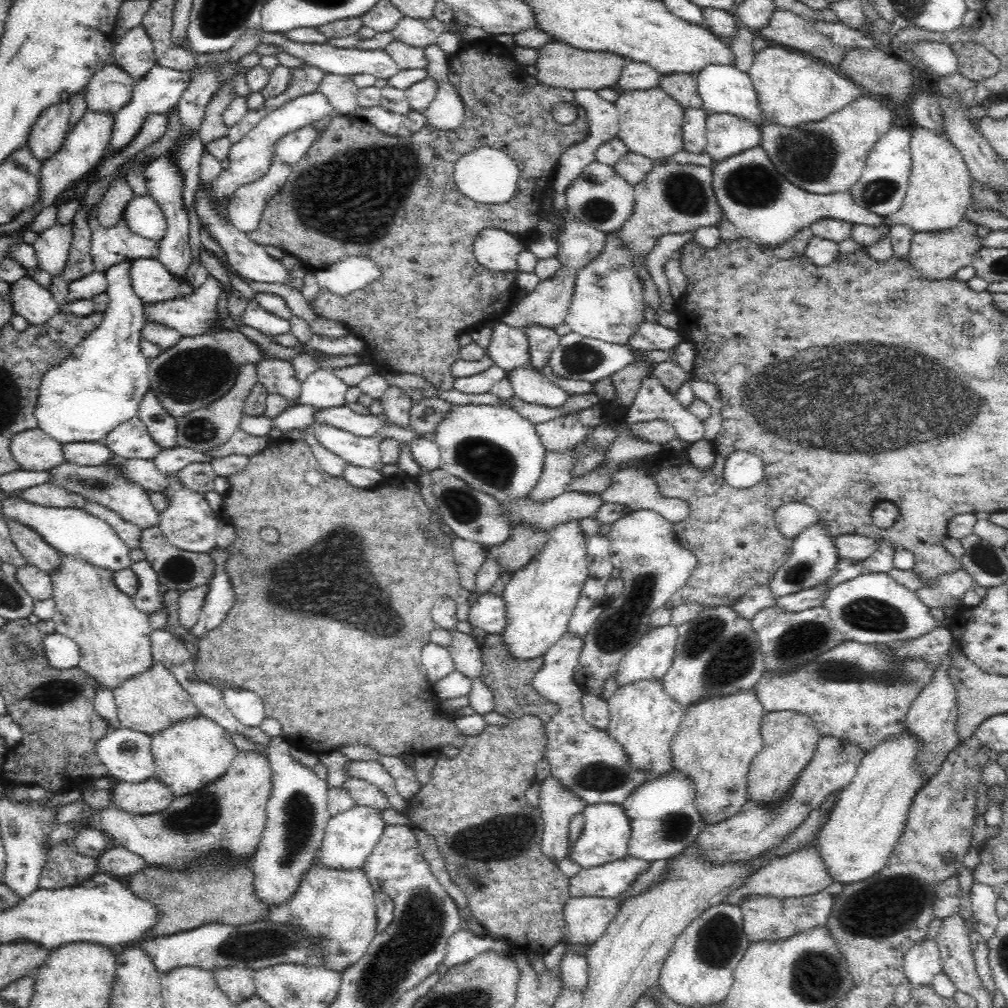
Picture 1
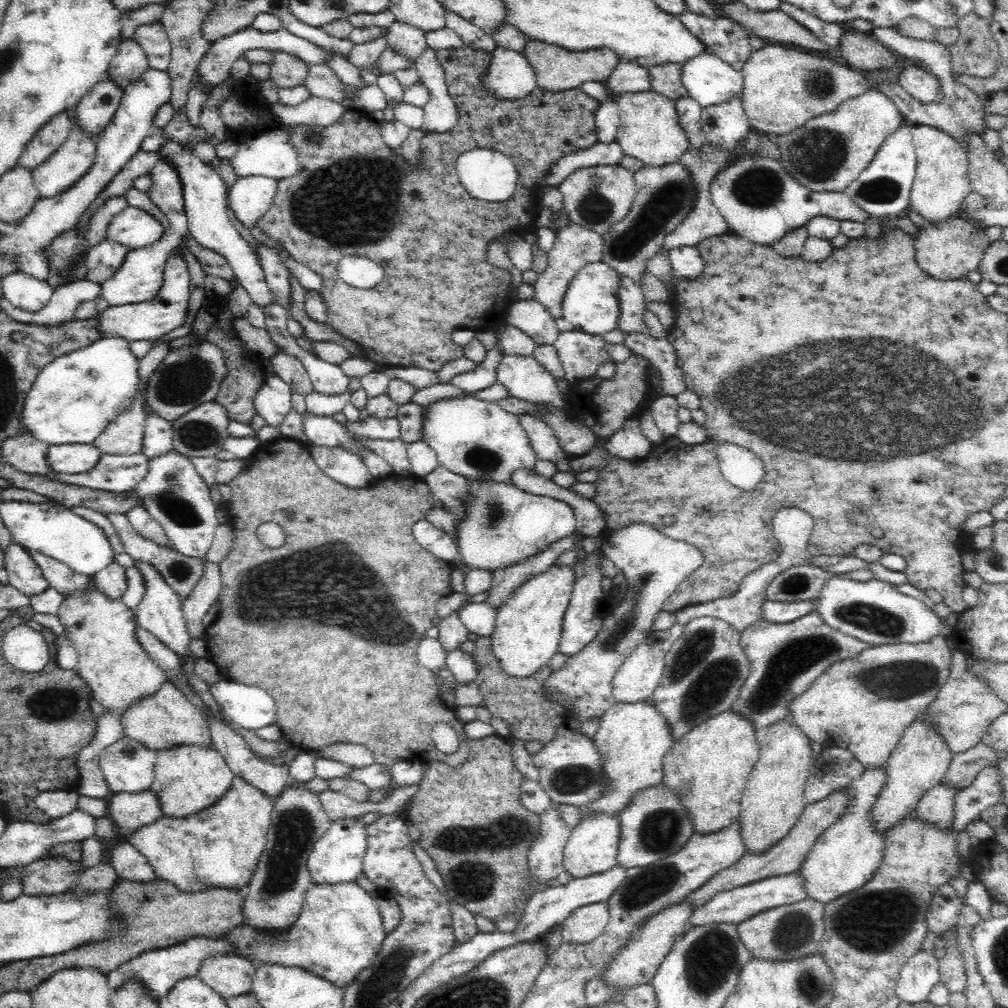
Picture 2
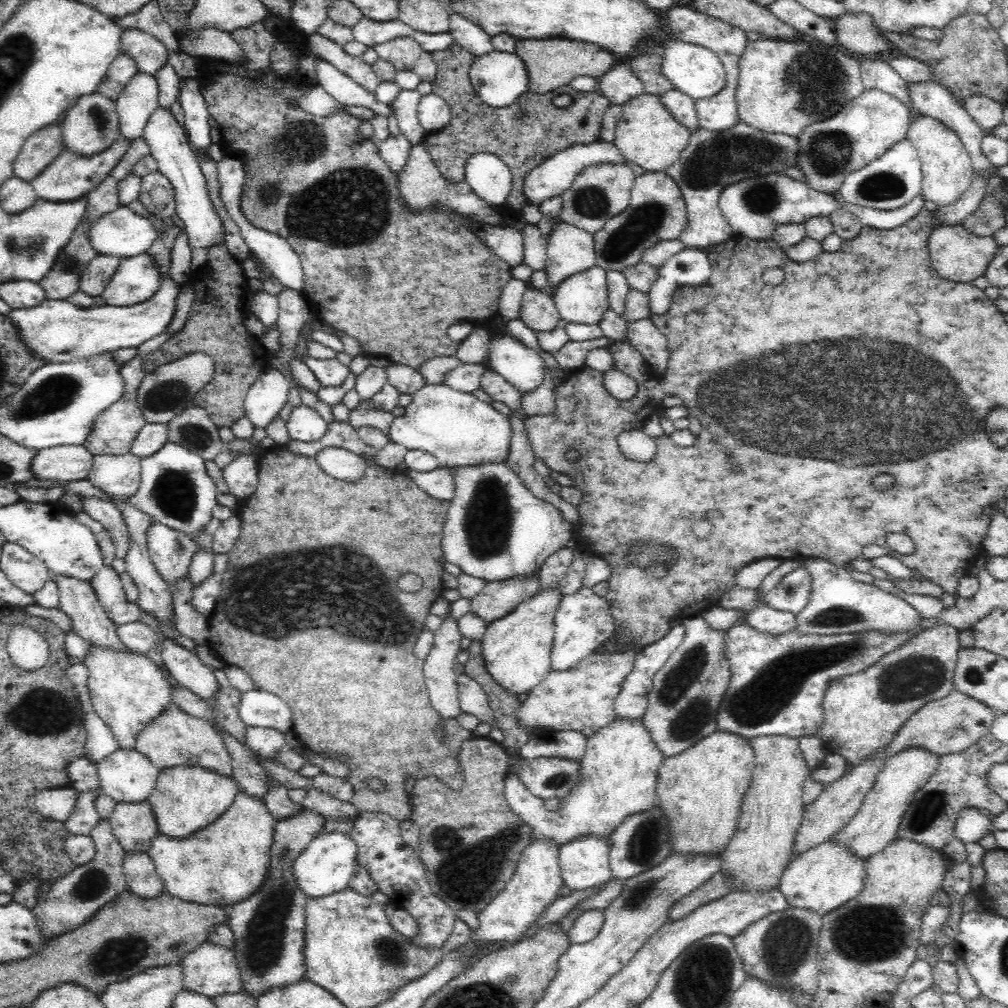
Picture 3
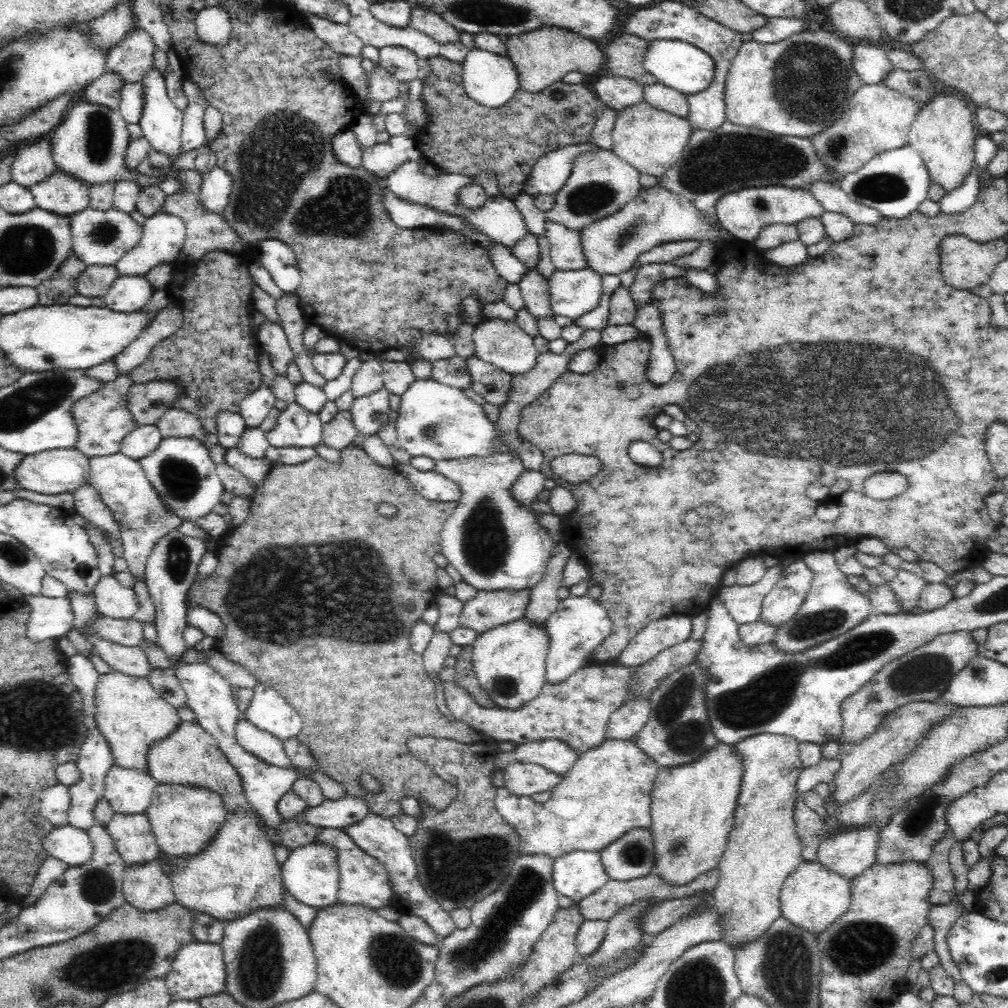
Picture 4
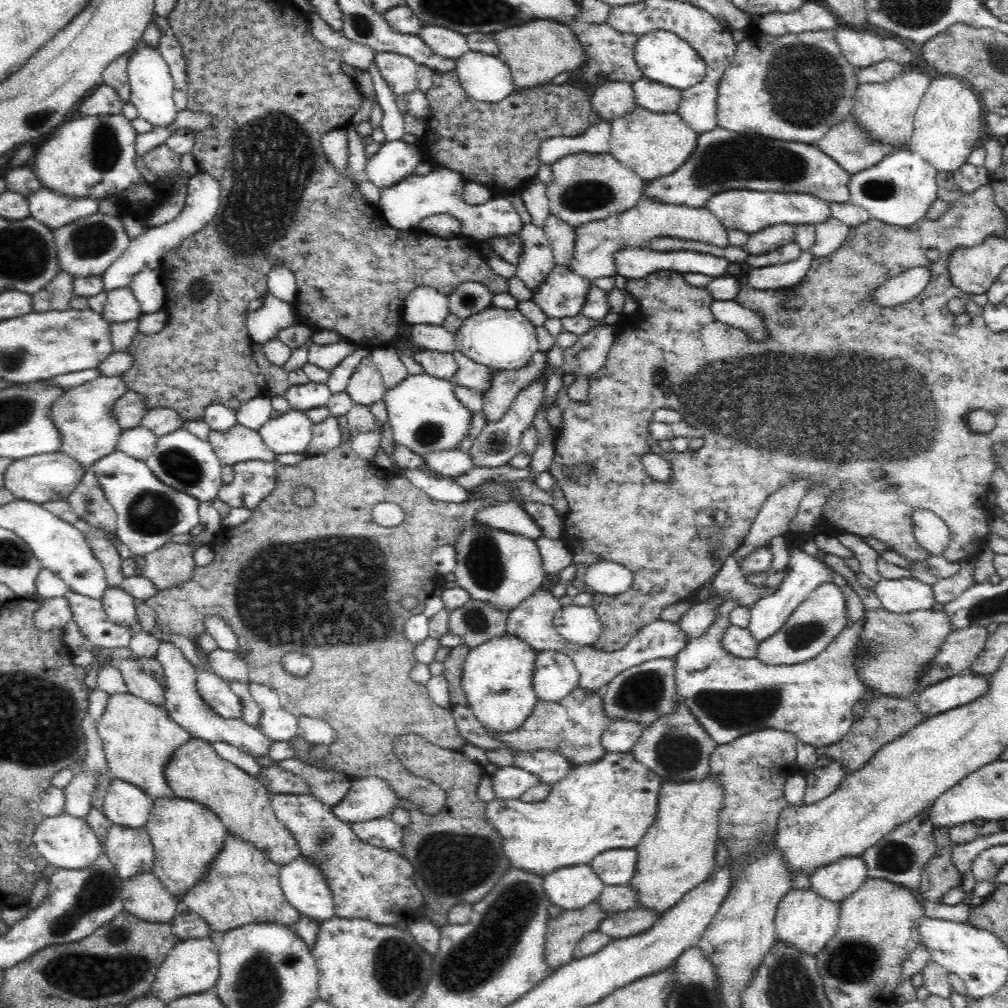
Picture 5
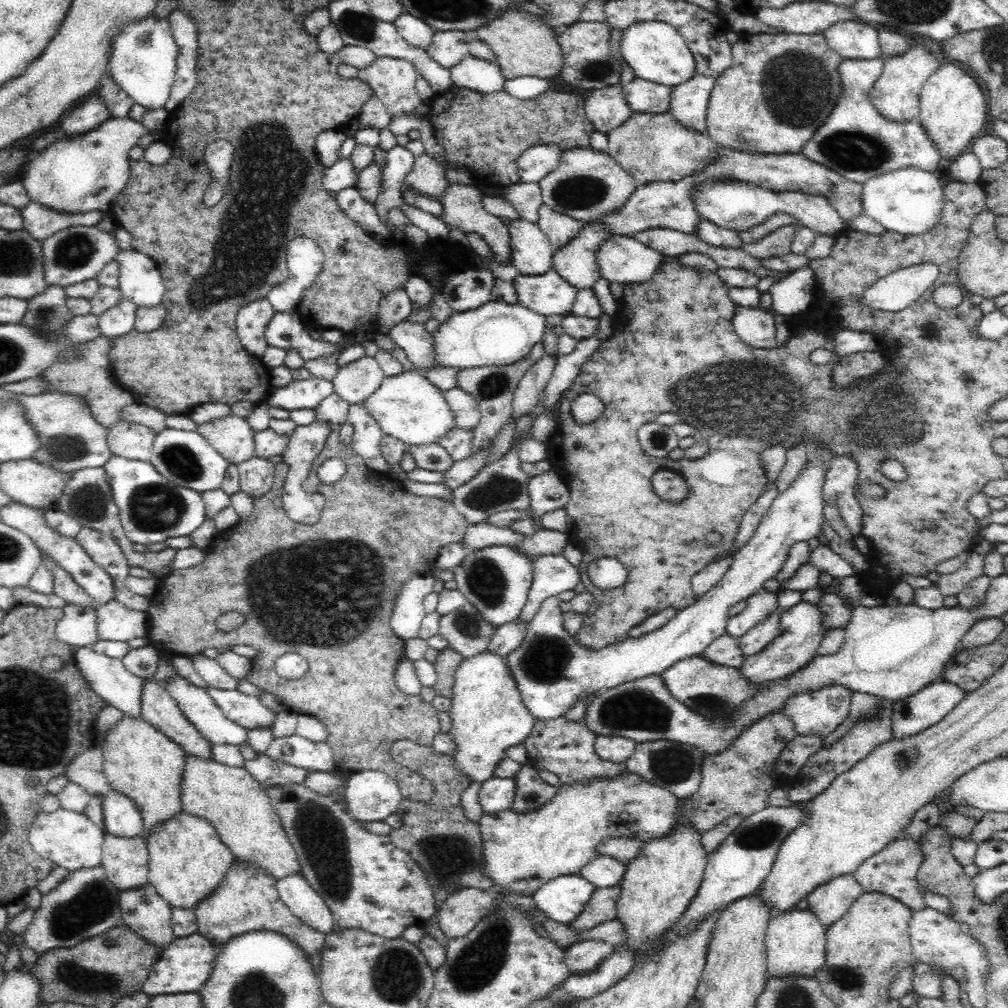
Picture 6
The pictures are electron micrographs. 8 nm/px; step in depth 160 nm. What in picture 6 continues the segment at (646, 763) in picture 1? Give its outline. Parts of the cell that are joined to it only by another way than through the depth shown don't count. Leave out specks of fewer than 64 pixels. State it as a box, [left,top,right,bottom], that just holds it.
[480,768,677,895]

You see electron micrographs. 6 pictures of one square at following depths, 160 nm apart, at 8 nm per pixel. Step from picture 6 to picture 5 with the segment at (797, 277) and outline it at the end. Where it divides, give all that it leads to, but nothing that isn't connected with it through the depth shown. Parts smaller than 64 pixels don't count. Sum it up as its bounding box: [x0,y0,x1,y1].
[809,216,850,258]

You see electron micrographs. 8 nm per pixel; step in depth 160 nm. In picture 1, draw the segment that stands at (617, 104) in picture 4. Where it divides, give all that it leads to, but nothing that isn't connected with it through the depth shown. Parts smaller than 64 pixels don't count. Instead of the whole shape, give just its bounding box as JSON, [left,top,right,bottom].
[617,59,661,90]

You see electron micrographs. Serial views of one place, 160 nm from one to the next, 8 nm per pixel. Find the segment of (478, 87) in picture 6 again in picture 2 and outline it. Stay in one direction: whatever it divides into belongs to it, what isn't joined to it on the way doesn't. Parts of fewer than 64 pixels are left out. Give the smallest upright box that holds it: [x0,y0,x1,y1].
[483,46,537,100]

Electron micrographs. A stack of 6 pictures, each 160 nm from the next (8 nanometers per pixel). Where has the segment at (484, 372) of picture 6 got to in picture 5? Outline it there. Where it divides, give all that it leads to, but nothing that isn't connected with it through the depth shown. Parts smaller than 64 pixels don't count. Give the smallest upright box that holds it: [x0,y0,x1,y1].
[483,351,551,422]

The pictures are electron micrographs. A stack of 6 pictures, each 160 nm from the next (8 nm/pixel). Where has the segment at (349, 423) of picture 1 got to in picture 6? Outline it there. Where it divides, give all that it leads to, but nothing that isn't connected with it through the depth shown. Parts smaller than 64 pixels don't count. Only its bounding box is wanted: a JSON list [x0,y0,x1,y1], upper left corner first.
[362,369,456,447]

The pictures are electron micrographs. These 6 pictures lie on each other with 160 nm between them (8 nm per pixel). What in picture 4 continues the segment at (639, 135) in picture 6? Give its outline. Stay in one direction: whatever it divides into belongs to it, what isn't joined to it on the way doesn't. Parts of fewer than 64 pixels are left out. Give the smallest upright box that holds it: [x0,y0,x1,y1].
[611,100,692,177]

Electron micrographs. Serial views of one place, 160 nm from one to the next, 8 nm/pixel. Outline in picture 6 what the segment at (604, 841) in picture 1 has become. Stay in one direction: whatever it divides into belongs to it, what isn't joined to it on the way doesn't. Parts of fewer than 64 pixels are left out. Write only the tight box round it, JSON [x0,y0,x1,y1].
[533,873,596,924]

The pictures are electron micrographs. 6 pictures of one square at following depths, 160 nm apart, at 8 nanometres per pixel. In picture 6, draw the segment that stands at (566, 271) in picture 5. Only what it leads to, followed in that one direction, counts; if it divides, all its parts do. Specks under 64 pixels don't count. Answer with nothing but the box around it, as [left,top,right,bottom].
[513,268,578,317]

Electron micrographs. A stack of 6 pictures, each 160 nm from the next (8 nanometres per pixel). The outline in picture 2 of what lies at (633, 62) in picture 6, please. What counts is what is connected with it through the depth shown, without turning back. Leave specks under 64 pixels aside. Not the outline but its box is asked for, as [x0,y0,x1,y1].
[682,51,745,108]

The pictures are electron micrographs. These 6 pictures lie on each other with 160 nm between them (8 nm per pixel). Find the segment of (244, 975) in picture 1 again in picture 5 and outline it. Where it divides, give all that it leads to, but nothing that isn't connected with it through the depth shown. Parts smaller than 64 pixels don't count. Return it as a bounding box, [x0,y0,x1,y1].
[149,938,219,1005]

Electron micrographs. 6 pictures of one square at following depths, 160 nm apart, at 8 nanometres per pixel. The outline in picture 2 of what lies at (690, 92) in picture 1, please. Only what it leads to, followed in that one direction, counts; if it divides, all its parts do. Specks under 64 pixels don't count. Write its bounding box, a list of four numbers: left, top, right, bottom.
[650,63,690,102]

